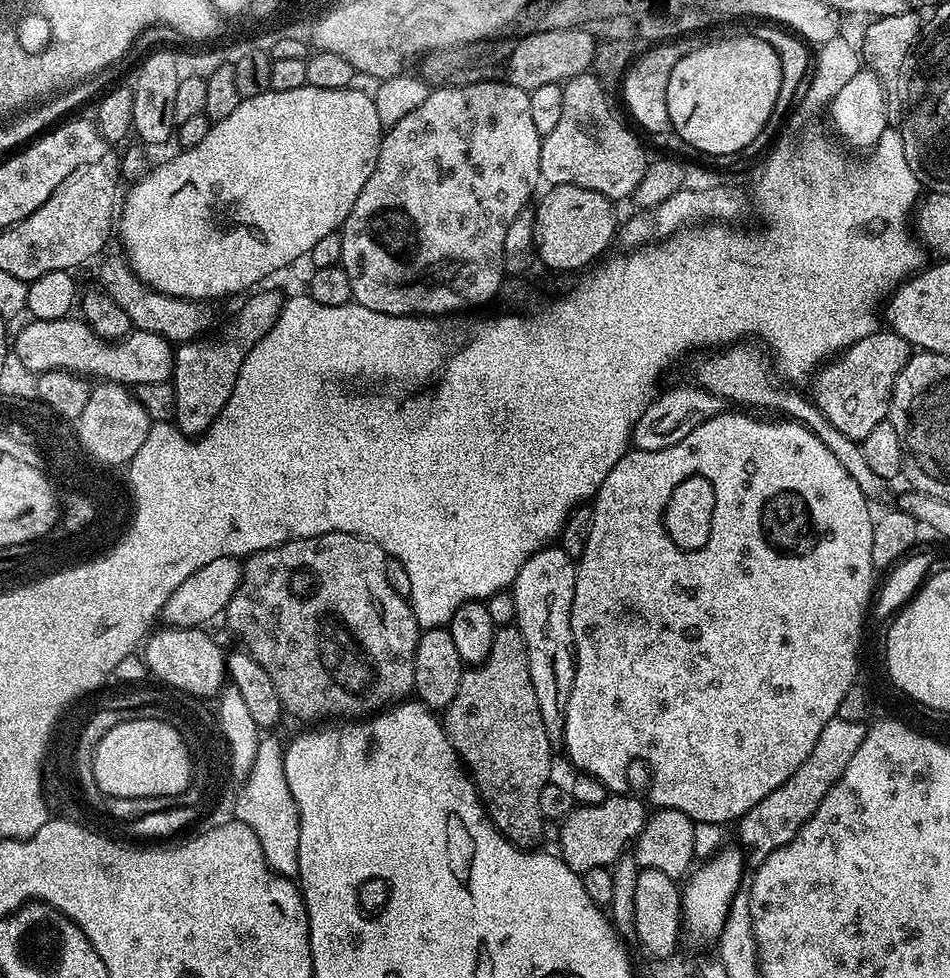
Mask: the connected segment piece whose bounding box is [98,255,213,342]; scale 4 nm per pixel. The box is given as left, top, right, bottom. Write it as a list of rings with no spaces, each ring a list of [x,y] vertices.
[[[123,255],[103,257],[104,265],[100,268],[99,287],[126,310],[133,329],[150,334],[158,334],[169,342],[187,342],[205,335],[204,332],[212,324],[213,305],[198,300],[183,300],[170,294],[162,294],[149,284],[143,284],[134,274]]]

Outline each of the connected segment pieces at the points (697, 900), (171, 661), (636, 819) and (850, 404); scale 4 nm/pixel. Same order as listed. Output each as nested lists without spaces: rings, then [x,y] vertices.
[[[721,847],[719,852],[707,857],[704,864],[695,869],[687,877],[682,888],[680,907],[682,909],[682,924],[696,940],[719,941],[720,931],[726,926],[728,911],[737,892],[741,891],[740,875],[746,869],[746,857],[739,847]]]
[[[164,626],[161,632],[153,631],[143,641],[142,657],[147,671],[152,676],[156,675],[164,684],[169,684],[169,689],[192,696],[215,697],[226,684],[226,652],[220,649],[220,644],[203,627],[199,628],[173,628]]]
[[[610,794],[606,802],[600,802],[598,806],[576,806],[559,825],[558,855],[570,870],[581,874],[595,868],[611,869],[616,859],[635,845],[649,815],[645,801],[631,794]]]
[[[877,330],[819,369],[818,375],[811,381],[811,399],[835,429],[857,442],[864,440],[878,422],[889,419],[892,387],[902,366],[906,366],[909,355],[910,345],[906,338],[891,330]]]

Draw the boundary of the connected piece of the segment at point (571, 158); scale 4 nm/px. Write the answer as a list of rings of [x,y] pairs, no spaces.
[[[596,75],[571,77],[562,87],[562,115],[558,117],[558,126],[540,142],[541,181],[548,186],[582,186],[613,202],[632,198],[650,163],[649,157],[644,157],[639,138],[616,117],[608,92]]]

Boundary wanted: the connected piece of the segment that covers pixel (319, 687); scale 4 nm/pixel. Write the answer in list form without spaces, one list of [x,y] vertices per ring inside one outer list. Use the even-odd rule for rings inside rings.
[[[331,532],[330,534],[322,534],[314,538],[302,538],[301,540],[287,540],[285,544],[279,544],[273,548],[267,548],[261,552],[256,552],[253,556],[247,557],[243,561],[242,571],[240,574],[240,585],[238,590],[234,590],[234,598],[230,598],[227,608],[224,609],[223,619],[228,619],[228,628],[241,640],[243,647],[258,662],[258,666],[262,666],[262,670],[266,670],[266,674],[270,674],[270,678],[274,681],[274,686],[278,690],[278,698],[282,698],[282,706],[285,713],[290,717],[297,716],[300,720],[316,720],[312,722],[324,722],[329,718],[368,718],[373,714],[379,713],[381,710],[387,709],[389,706],[403,701],[405,698],[411,697],[414,692],[414,662],[416,661],[416,651],[418,650],[418,642],[420,641],[420,633],[422,631],[420,623],[416,621],[416,615],[412,612],[411,603],[405,597],[398,594],[398,590],[394,590],[394,586],[390,586],[390,582],[386,578],[386,562],[389,557],[385,556],[384,551],[378,547],[372,540],[367,540],[361,536],[355,536],[349,532]]]

